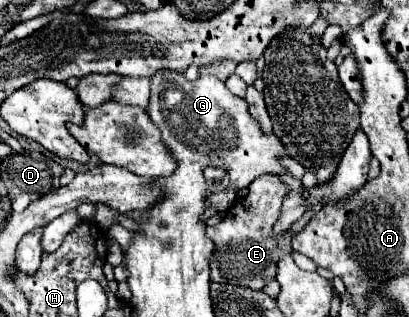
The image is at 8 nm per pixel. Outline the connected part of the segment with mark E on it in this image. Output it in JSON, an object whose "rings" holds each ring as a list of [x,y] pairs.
{"rings":[[[260,176],[250,184],[248,194],[234,202],[220,224],[206,228],[206,236],[214,242],[214,252],[210,256],[210,282],[262,290],[276,278],[280,258],[290,252],[288,238],[274,238],[274,224],[280,218],[282,200],[288,192],[290,186],[278,176]]]}

